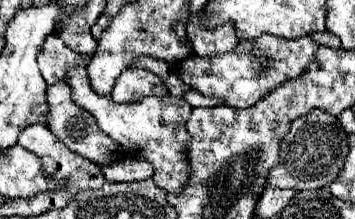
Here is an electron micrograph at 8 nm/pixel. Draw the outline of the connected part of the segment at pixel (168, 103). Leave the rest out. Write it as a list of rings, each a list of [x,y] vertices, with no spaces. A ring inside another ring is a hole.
[[[71,68],[67,72],[65,80],[73,90],[73,100],[89,110],[99,128],[111,136],[115,142],[119,142],[133,158],[143,158],[155,166],[153,182],[171,194],[183,192],[183,188],[191,180],[191,164],[189,164],[189,134],[185,130],[185,122],[189,120],[191,106],[183,98],[175,96],[163,96],[163,98],[143,98],[135,104],[115,104],[111,96],[99,96],[91,92],[91,86],[87,84],[87,72],[85,68]]]

